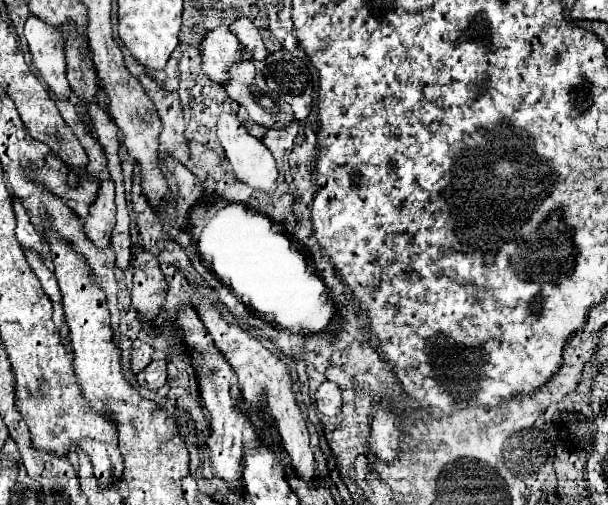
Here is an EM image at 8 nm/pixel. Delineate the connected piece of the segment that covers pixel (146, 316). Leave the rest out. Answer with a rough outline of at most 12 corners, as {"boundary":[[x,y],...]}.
{"boundary":[[132,250],[132,304],[154,322],[166,300],[158,260]]}

